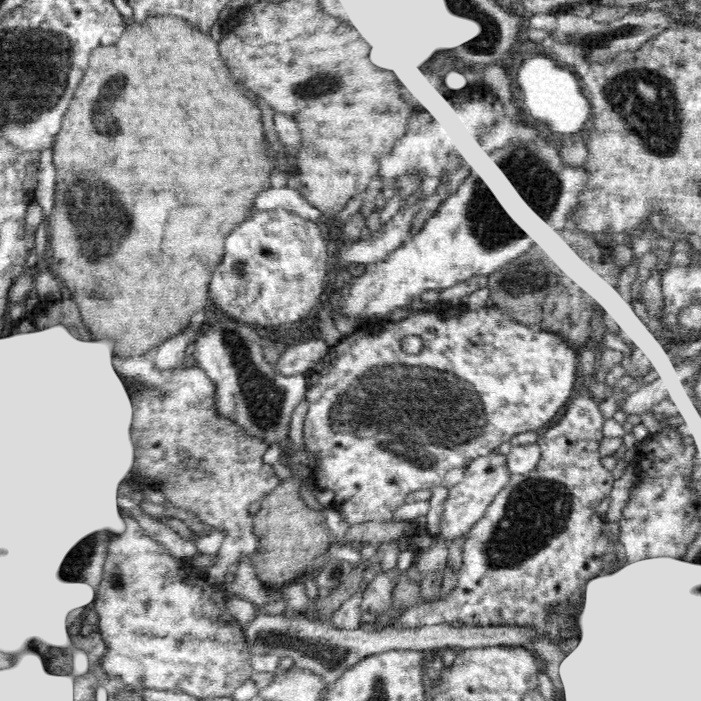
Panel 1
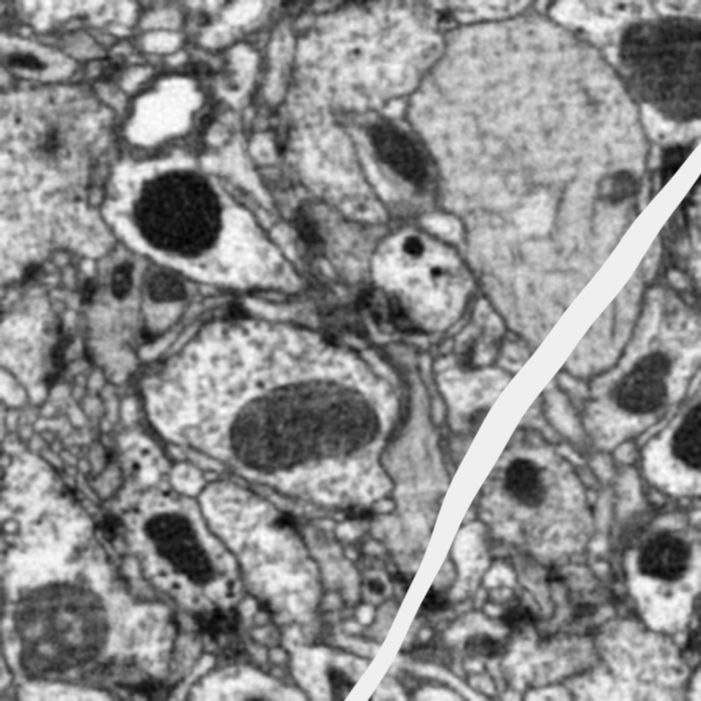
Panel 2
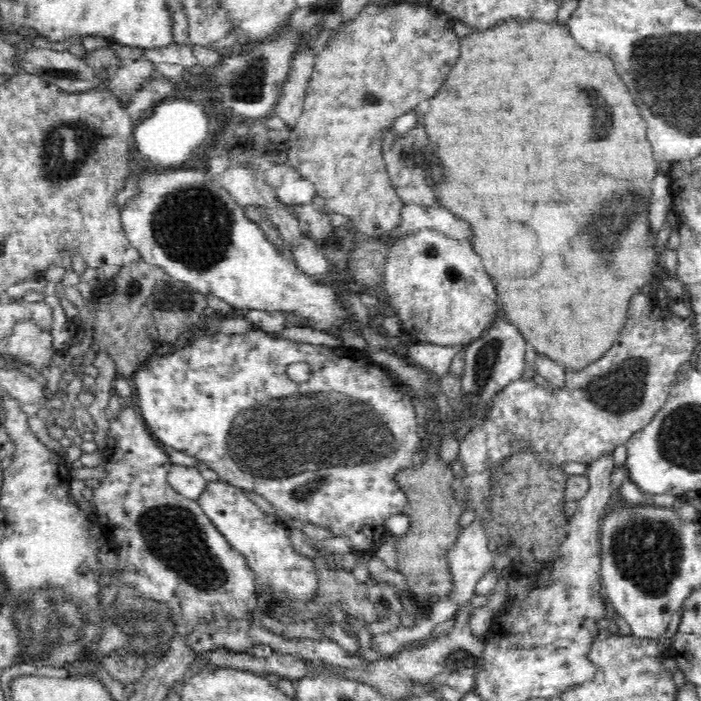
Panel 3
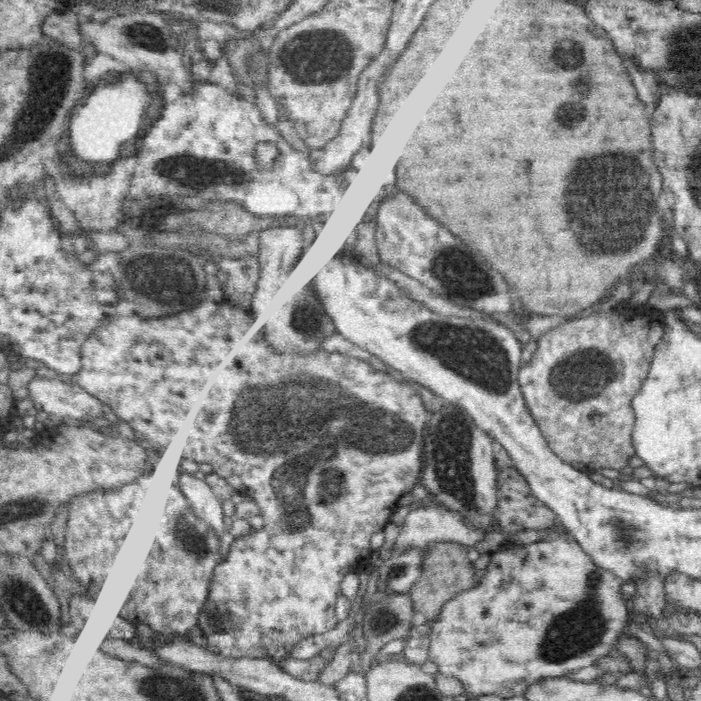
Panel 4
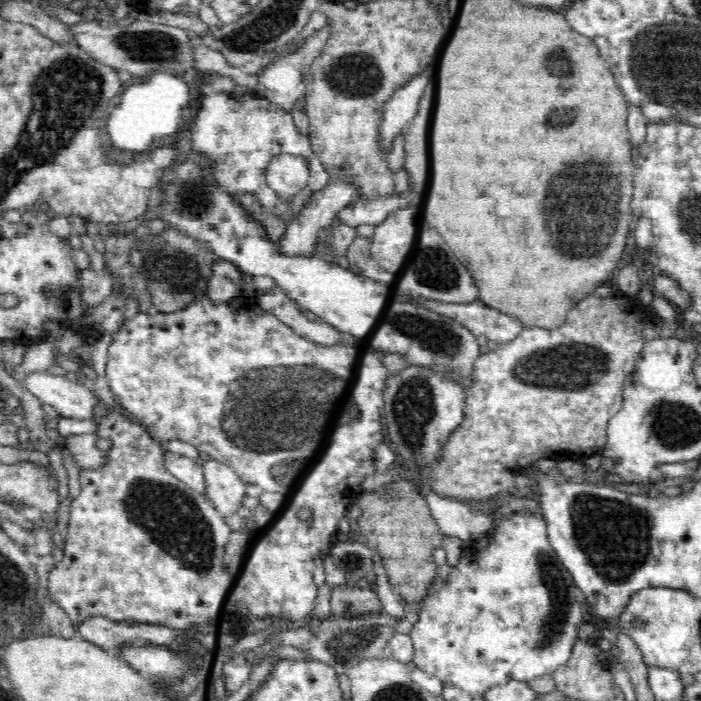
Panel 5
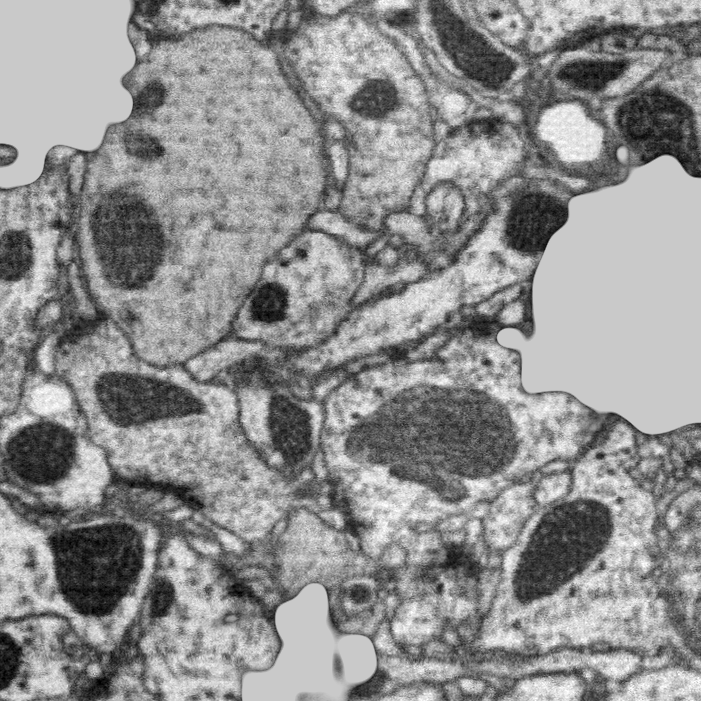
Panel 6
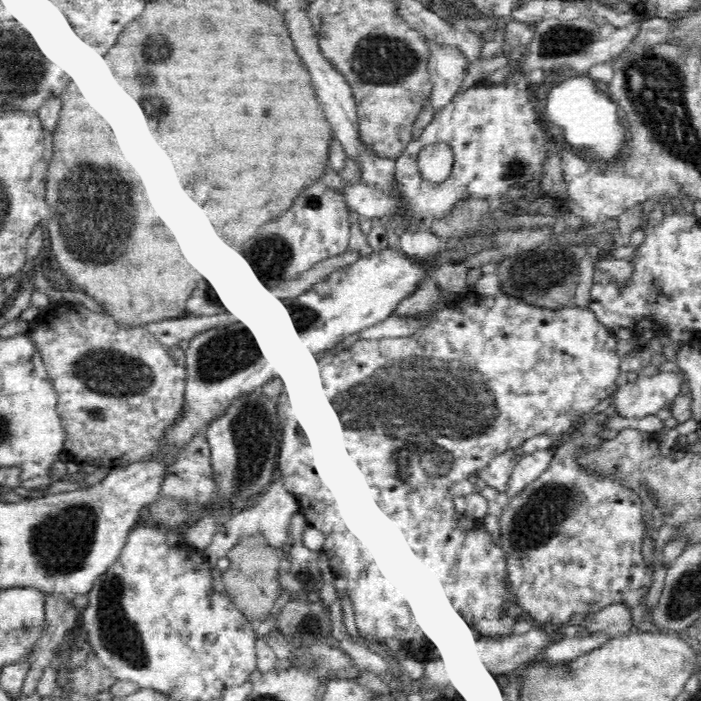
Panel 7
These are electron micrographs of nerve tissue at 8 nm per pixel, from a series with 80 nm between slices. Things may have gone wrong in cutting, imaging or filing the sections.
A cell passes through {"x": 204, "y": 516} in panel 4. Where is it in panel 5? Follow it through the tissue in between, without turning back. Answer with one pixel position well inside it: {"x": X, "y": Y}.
{"x": 189, "y": 471}

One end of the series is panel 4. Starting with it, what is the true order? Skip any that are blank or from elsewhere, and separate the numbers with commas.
4, 7, 5, 6, 1, 3, 2

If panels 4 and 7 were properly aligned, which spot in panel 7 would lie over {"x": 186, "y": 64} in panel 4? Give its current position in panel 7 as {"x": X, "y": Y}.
{"x": 518, "y": 67}

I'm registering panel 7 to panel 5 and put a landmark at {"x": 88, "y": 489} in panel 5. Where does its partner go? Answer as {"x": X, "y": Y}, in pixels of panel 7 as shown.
{"x": 627, "y": 485}

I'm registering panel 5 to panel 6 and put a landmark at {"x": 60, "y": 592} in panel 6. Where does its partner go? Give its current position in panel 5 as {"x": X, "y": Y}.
{"x": 652, "y": 565}

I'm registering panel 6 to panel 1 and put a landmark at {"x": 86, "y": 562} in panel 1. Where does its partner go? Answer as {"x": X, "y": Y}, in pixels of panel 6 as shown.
{"x": 132, "y": 577}

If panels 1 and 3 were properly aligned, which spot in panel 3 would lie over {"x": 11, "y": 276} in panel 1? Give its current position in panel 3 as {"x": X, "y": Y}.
{"x": 689, "y": 281}

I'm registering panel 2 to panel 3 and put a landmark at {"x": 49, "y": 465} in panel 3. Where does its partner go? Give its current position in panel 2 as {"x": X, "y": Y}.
{"x": 48, "y": 476}

